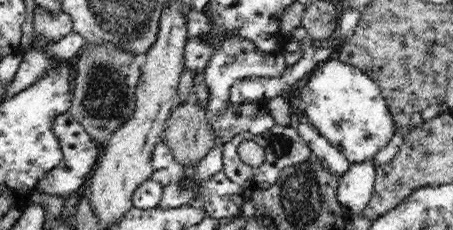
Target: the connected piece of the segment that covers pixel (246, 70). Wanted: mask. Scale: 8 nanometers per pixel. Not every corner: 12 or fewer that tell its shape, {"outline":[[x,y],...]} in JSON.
{"outline":[[243,39],[219,40],[205,69],[210,116],[248,78],[281,78],[284,55]]}

